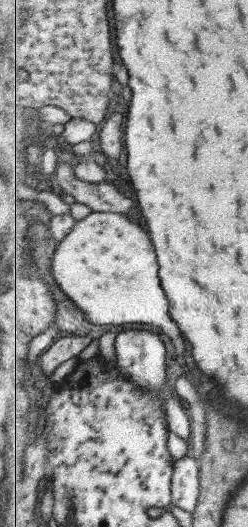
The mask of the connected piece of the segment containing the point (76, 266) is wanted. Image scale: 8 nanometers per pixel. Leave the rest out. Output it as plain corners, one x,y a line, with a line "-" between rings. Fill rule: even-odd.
91,212
78,220
57,248
52,269
61,289
77,303
90,319
91,323
103,326
122,326
129,324
149,326
159,330
163,328
169,336
179,336
179,326
169,316
169,300
161,288
159,264
155,246
145,228
127,215
116,212

